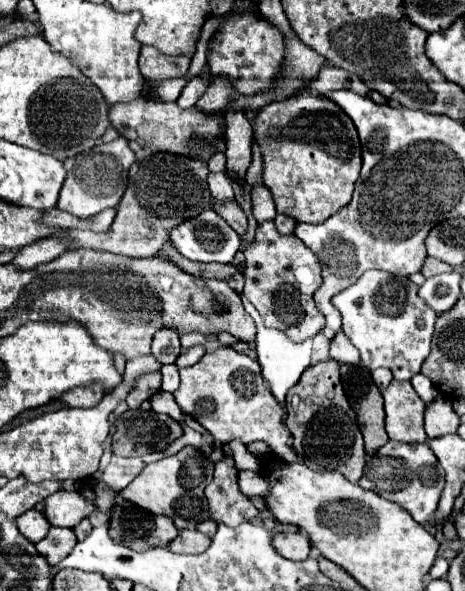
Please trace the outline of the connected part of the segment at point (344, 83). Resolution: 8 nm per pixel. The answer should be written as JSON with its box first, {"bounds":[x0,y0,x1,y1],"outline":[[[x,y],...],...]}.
{"bounds":[307,64,369,96],"outline":[[[327,64],[319,70],[317,78],[309,82],[307,90],[317,92],[317,94],[325,94],[331,90],[353,90],[361,96],[367,96],[367,92],[369,92],[369,88],[365,86],[363,80],[359,80],[359,76],[355,76],[343,68],[331,66],[331,64]]]}

